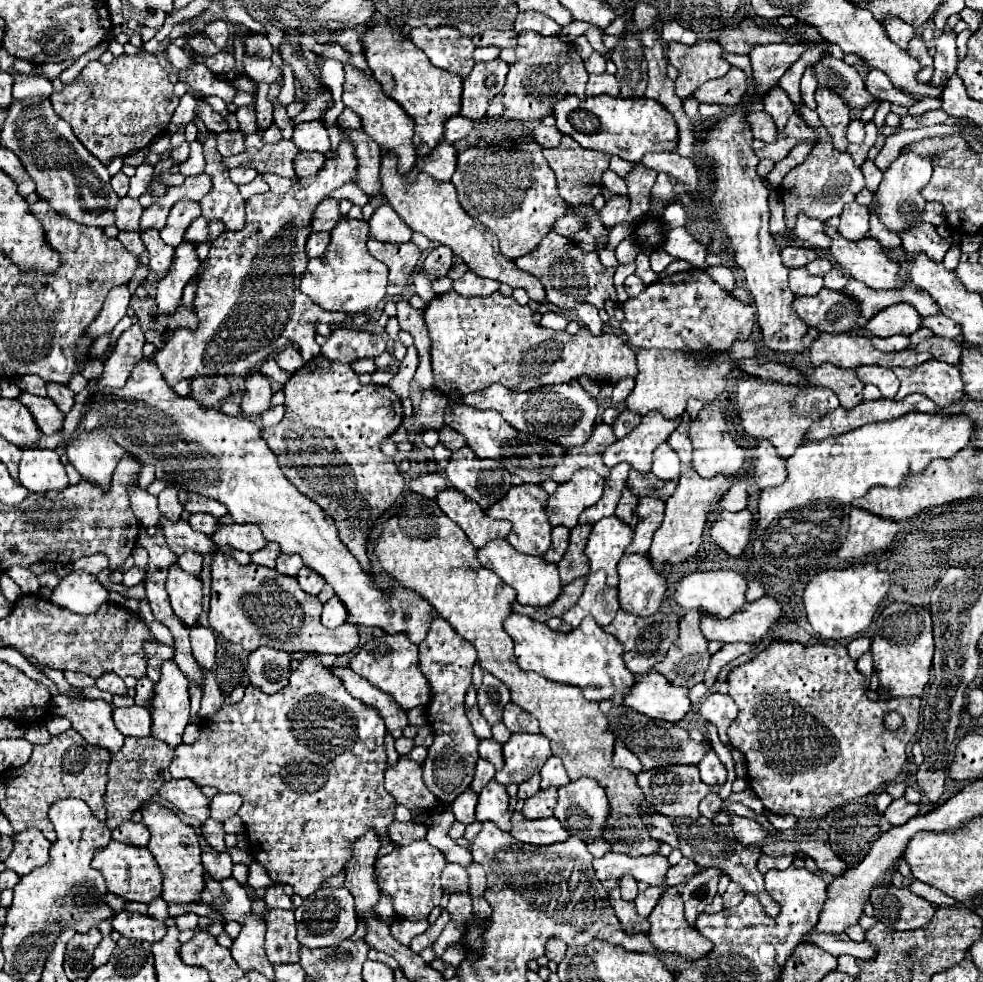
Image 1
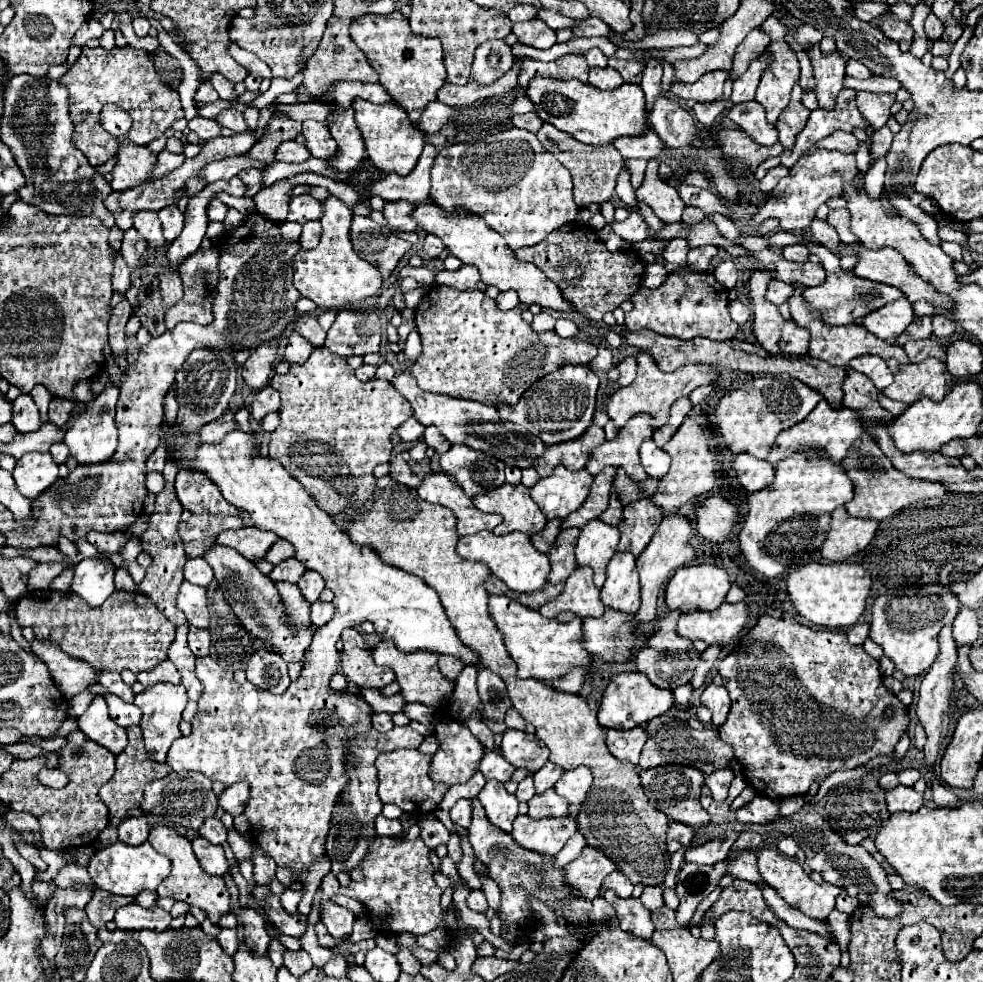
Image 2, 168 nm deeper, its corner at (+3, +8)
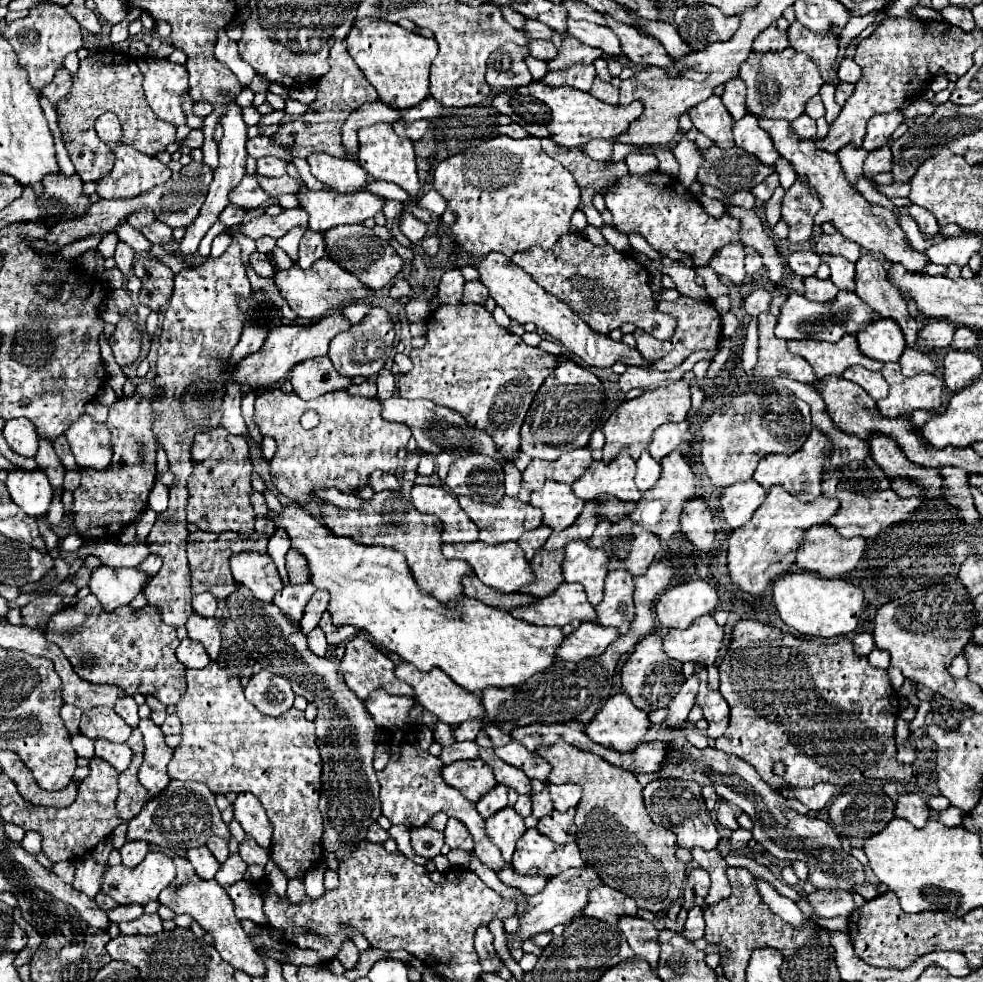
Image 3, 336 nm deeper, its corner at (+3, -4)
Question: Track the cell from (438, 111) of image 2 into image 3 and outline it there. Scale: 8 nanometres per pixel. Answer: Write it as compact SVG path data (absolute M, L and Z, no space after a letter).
M425 119L413 121L413 123L395 121L395 123L391 123L391 127L393 127L393 131L395 131L397 135L403 135L403 137L407 137L407 139L411 139L411 141L417 141L417 139L423 137L423 133L429 131L429 121L425 121Z

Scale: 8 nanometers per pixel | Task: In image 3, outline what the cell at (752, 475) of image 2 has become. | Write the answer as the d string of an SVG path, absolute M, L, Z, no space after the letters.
M745 481L725 487L719 499L721 499L721 513L729 523L729 527L739 529L741 525L745 525L765 497L767 491L755 481Z

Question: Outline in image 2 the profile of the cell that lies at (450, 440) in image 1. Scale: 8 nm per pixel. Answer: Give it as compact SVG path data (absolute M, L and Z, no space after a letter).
M429 425L429 427L425 429L423 439L425 439L425 443L427 443L429 447L433 447L437 453L445 453L445 451L451 449L451 443L437 431L435 425Z

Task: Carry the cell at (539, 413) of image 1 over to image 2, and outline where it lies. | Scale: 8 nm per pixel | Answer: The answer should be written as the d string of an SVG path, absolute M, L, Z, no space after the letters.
M563 365L561 369L545 375L541 381L533 383L523 395L519 405L497 405L499 417L503 421L513 421L525 427L529 433L541 437L547 445L571 441L589 429L593 423L595 395L599 387L599 377L581 365Z

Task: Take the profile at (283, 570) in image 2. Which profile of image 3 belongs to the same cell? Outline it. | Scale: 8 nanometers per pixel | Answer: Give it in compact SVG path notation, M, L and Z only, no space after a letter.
M311 583L285 585L281 591L275 593L273 603L281 609L281 613L289 617L289 621L293 621L293 625L299 627L301 613L305 611L305 605L313 593L315 593L315 587Z

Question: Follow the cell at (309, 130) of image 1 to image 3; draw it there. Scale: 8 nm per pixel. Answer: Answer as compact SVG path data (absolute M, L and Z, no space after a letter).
M313 153L307 157L307 161L313 177L335 193L359 193L365 189L365 185L369 185L369 175L355 161L337 159L327 153Z

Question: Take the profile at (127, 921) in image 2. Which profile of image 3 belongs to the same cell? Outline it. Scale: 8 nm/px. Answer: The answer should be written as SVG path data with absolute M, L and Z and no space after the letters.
M153 913L153 915L141 915L139 919L129 923L121 923L119 929L123 935L157 935L163 931L163 925L159 915Z

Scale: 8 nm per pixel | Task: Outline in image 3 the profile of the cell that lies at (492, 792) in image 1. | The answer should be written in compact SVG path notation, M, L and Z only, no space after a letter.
M511 807L501 809L487 821L487 835L501 849L505 863L511 863L515 845L525 831L527 831L527 827L523 823L523 817L519 813L515 813Z

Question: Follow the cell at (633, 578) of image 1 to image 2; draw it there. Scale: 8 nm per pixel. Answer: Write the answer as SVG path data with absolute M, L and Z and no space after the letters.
M615 553L607 565L607 581L601 589L601 601L607 607L625 613L637 613L641 603L639 575L633 553Z

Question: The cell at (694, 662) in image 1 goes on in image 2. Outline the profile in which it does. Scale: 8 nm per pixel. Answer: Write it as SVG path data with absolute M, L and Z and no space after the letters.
M669 611L659 621L655 635L635 655L637 671L645 673L649 677L649 681L653 681L657 687L663 687L663 689L675 689L679 685L689 683L697 663L701 661L701 655L693 649L693 643L687 637L677 637L677 619L679 619L679 615L681 615L679 611Z

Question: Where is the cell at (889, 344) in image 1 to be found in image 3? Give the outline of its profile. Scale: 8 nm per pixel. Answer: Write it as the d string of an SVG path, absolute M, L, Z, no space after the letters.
M929 321L921 331L919 331L919 349L931 349L931 347L949 347L949 341L953 339L955 325L951 327L949 321Z

